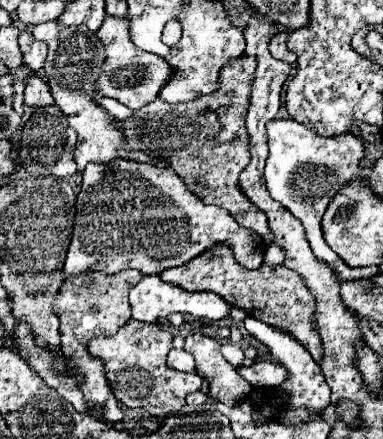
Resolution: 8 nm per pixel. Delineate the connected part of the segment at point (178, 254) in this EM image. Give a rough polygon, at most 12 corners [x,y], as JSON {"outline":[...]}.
{"outline":[[87,164],[65,278],[265,242],[167,166]]}

